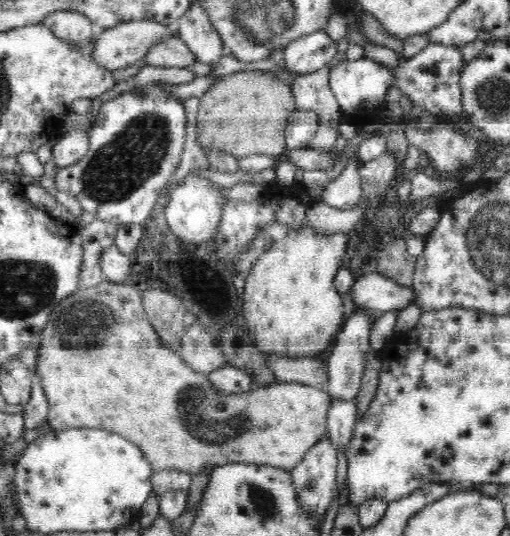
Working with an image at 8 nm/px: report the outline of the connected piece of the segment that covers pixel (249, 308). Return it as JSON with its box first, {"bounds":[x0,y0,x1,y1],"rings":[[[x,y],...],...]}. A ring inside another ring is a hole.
{"bounds":[242,221,352,358],"rings":[[[305,221],[301,230],[291,230],[282,226],[281,237],[270,242],[270,245],[258,256],[254,266],[245,279],[242,294],[242,312],[247,320],[247,330],[255,342],[255,348],[263,354],[287,354],[291,358],[317,358],[327,352],[333,344],[333,338],[341,332],[343,326],[343,300],[335,288],[334,278],[345,262],[349,251],[352,233],[331,234],[322,236],[313,230],[311,222]]]}

